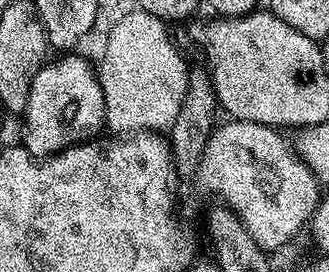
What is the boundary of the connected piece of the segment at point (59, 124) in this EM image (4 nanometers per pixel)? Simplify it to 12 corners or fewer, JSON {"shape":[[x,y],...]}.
{"shape":[[79,53],[33,77],[21,143],[34,159],[96,138],[107,121]]}

